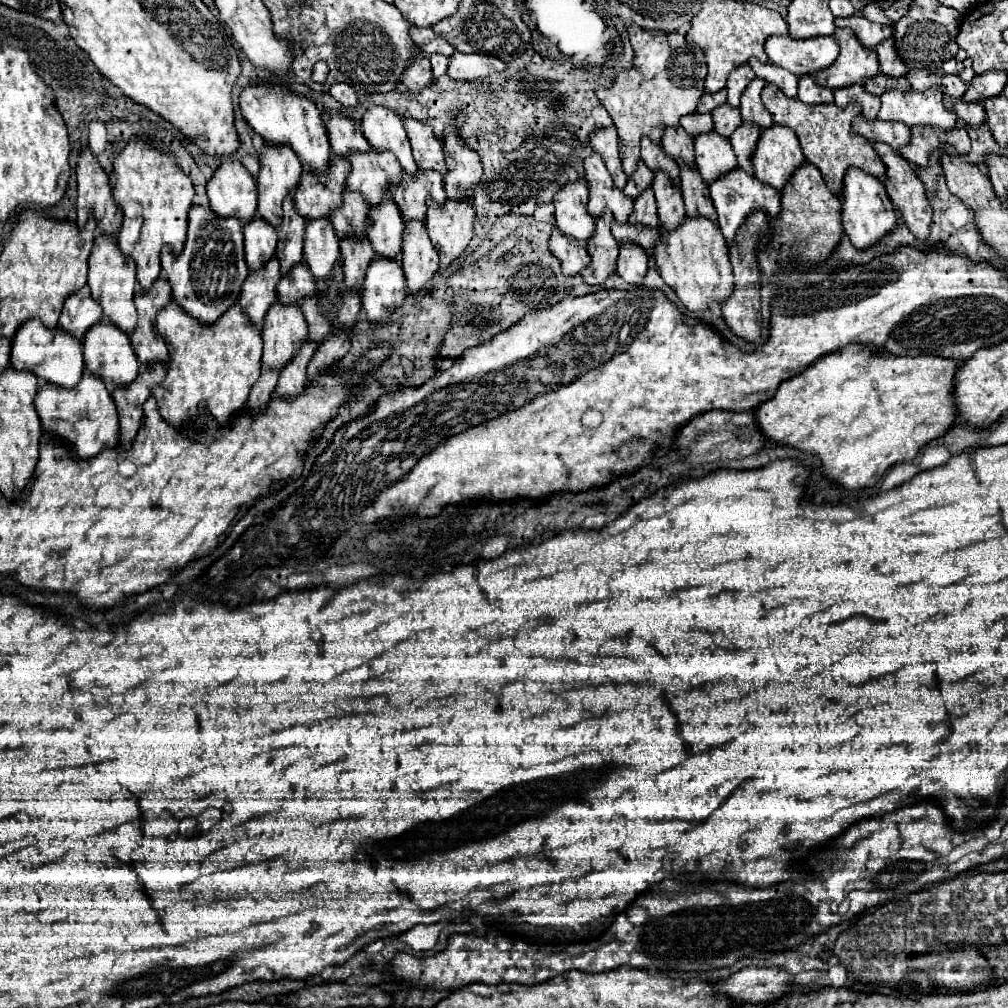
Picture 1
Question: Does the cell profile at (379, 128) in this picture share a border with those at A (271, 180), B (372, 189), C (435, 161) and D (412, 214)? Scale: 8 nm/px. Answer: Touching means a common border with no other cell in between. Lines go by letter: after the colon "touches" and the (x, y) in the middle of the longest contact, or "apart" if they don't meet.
A: apart
B: touches (393, 155)
C: touches (409, 143)
D: touches (412, 175)

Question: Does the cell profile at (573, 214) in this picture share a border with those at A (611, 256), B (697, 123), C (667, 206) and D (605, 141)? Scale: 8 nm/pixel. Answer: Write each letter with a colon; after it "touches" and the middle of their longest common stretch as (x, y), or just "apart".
A: touches (592, 233)
B: apart
C: apart
D: apart

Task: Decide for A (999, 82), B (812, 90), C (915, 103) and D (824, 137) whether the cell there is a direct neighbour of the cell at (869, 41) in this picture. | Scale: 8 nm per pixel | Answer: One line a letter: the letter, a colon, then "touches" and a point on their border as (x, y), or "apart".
A: apart
B: apart
C: apart
D: apart

